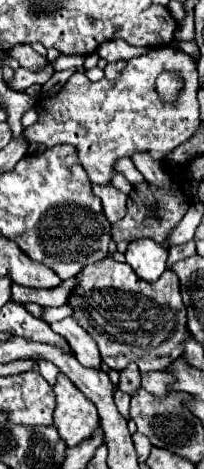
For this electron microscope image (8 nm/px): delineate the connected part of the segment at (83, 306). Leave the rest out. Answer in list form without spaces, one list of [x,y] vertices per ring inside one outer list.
[[[100,259],[88,267],[84,267],[84,271],[78,273],[78,287],[72,291],[68,305],[74,307],[74,319],[80,323],[80,327],[84,327],[94,341],[100,347],[102,353],[102,361],[116,371],[122,371],[128,363],[138,363],[142,373],[150,373],[150,371],[162,371],[164,367],[168,367],[174,359],[178,359],[184,353],[184,339],[188,337],[188,327],[186,327],[186,307],[182,303],[182,295],[180,295],[180,283],[174,271],[166,269],[162,273],[162,277],[154,283],[148,283],[144,279],[140,279],[132,267],[128,267],[128,263],[118,263],[114,259]]]

